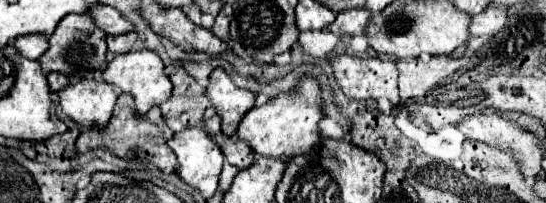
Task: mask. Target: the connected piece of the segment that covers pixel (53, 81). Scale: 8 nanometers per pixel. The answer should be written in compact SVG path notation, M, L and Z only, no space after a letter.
M55 71L47 75L47 81L49 81L51 91L59 91L59 89L63 89L65 85L69 85L69 77L63 75L63 73L55 73Z

